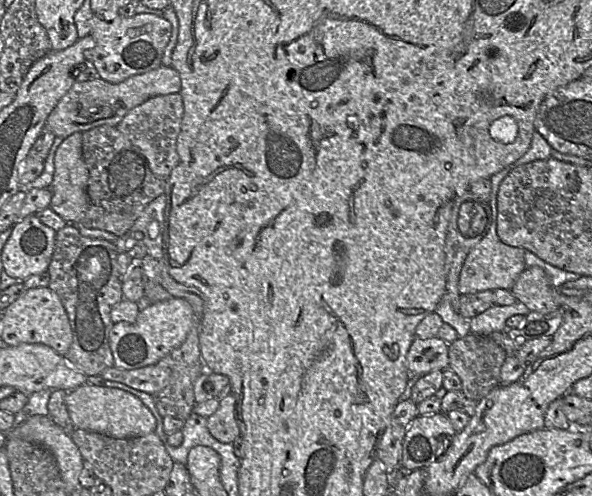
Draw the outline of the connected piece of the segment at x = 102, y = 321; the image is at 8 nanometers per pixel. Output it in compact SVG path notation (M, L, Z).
M68 224L56 233L55 247L48 267L48 288L60 298L69 318L72 343L64 355L73 368L87 377L100 373L114 365L110 349L112 309L123 300L122 282L117 275L118 249L104 239L83 236L79 229Z

